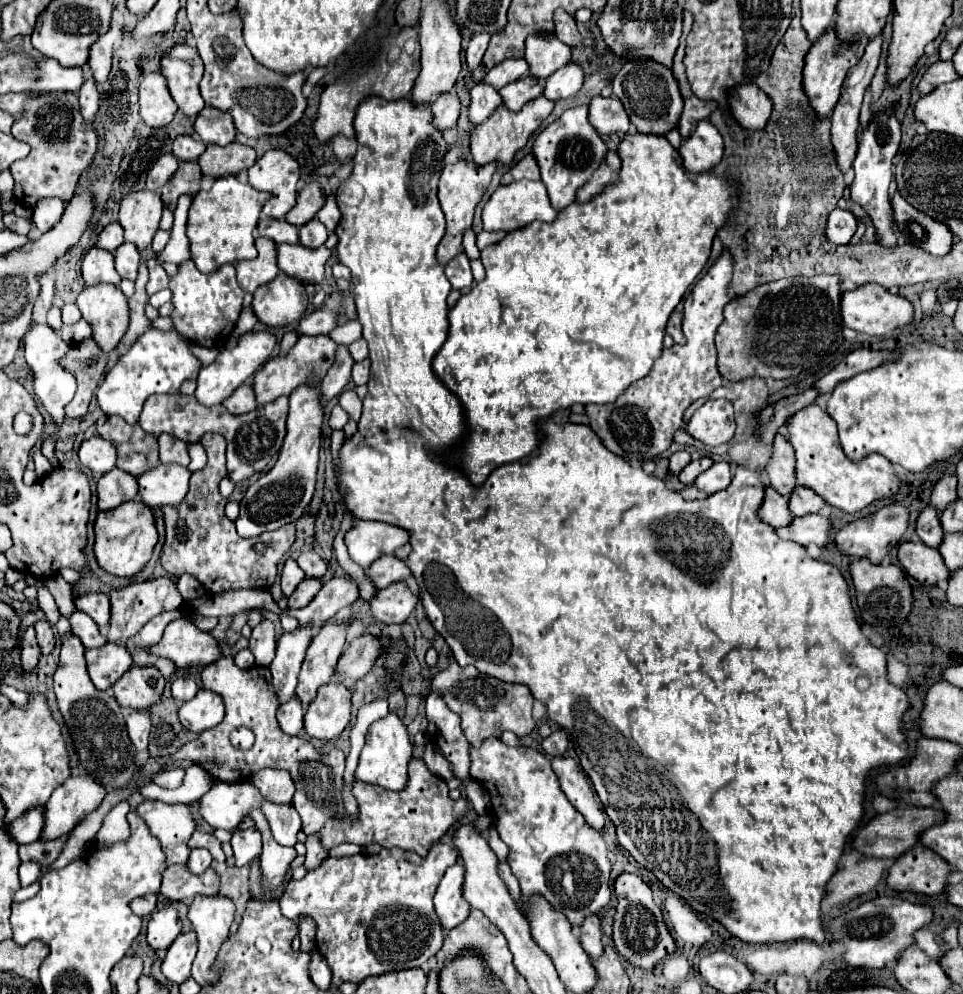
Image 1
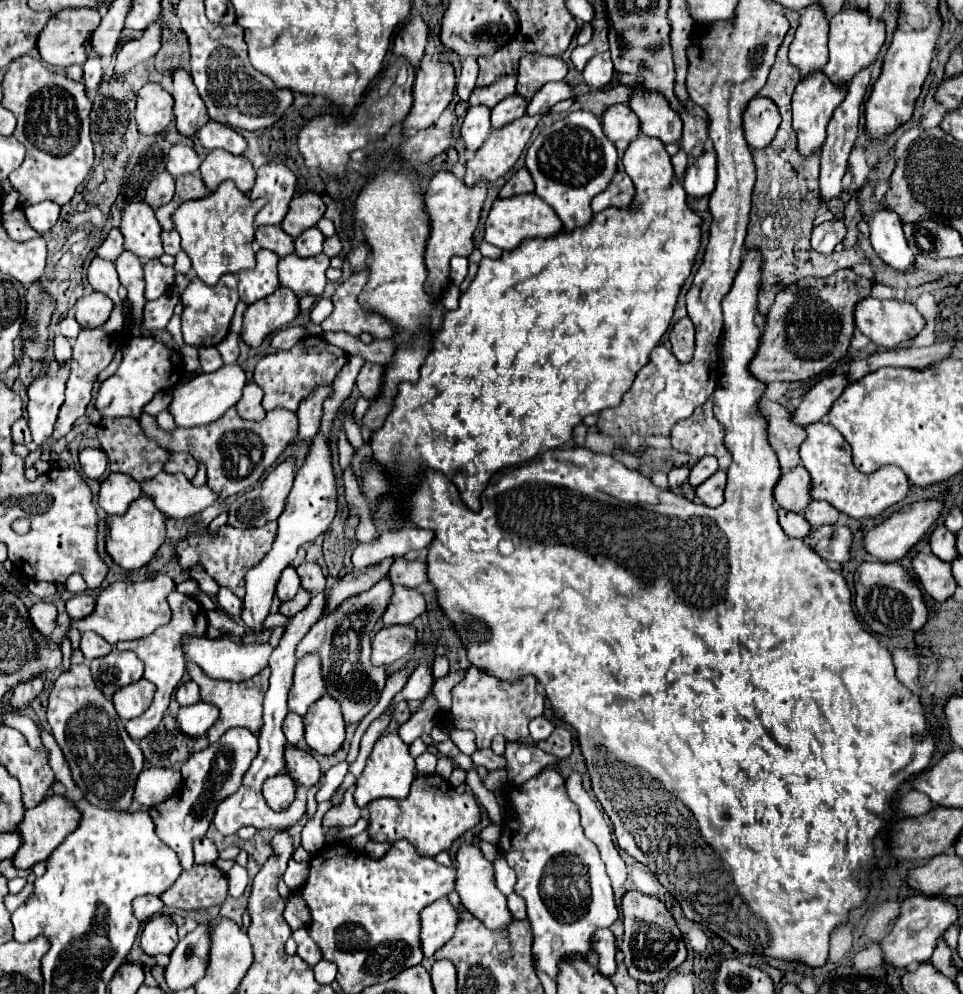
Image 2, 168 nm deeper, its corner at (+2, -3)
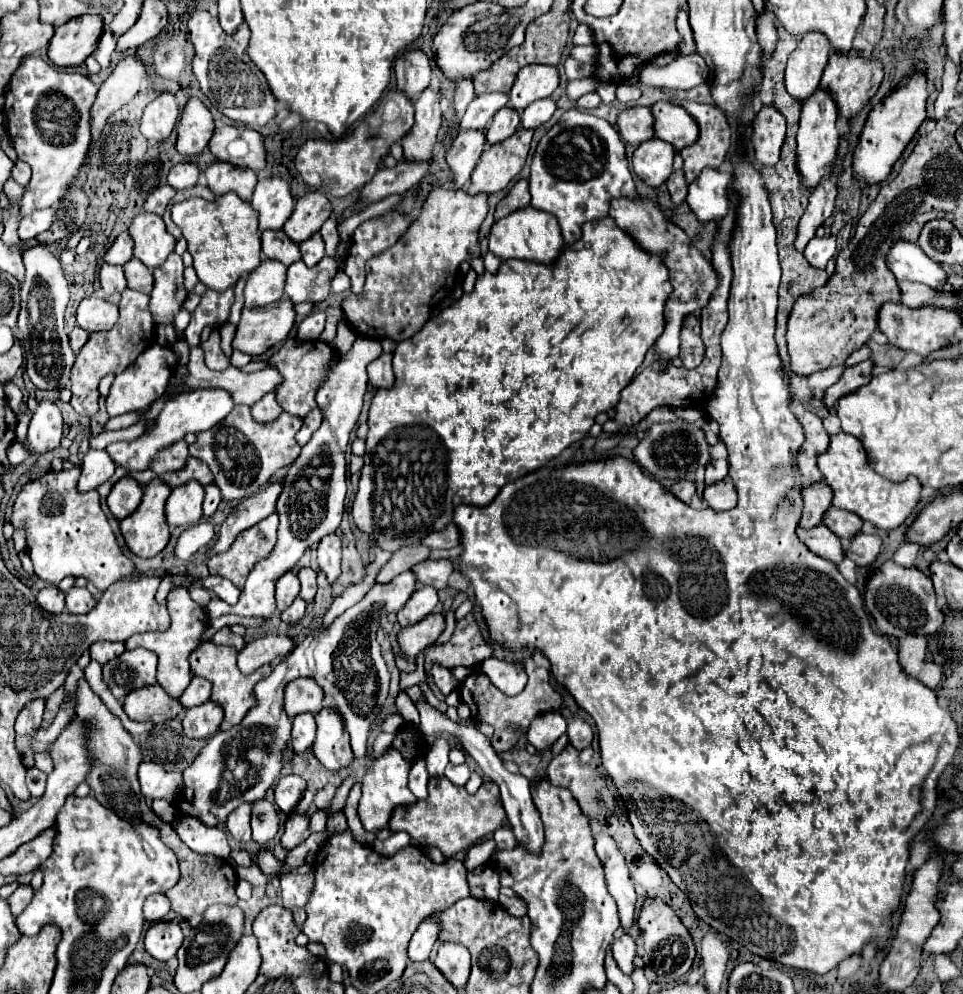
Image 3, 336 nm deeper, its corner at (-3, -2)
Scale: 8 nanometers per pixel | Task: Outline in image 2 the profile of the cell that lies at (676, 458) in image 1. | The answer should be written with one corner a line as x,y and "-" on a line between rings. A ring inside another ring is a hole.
672,468
668,472
668,480
670,480
670,490
678,492
678,488
688,480
688,468

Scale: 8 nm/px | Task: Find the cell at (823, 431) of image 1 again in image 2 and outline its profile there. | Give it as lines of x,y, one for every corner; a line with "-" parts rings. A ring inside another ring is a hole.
814,422
806,426
808,438
800,448
802,466
812,476
812,498
830,502
838,512
848,514
850,518
876,518
886,508
898,504
906,498
910,484
904,472
896,466
884,466
872,474
862,474
852,464
852,448
844,436
824,422

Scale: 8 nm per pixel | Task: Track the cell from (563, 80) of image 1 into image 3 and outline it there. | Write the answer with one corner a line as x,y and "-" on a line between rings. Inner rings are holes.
545,97
545,99
539,99
539,101
533,101
525,111
523,111
523,117
521,117
521,125
527,127
527,129
535,129
543,123
547,123
551,119
551,115
555,113
557,109
557,101
553,97

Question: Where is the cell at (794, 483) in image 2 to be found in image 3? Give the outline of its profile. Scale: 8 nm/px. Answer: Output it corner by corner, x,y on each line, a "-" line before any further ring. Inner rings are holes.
825,481
811,483
801,489
801,497
803,497
803,511
799,525
805,529
821,525
821,515
831,505
831,497
833,497
831,487

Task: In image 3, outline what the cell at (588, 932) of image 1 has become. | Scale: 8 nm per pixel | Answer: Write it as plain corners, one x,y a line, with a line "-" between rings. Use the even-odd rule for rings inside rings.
619,933
615,937
615,941
611,943
611,951
613,951
613,959
617,961
617,967
625,975
631,975
631,971
633,971
633,959
637,955
633,939
627,933

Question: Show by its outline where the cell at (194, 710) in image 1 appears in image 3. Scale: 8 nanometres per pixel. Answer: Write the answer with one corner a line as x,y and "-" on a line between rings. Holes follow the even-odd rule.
207,701
199,707
187,709
183,717
183,729
185,735
191,739
207,739
219,731
219,725
223,721
223,709
215,701

